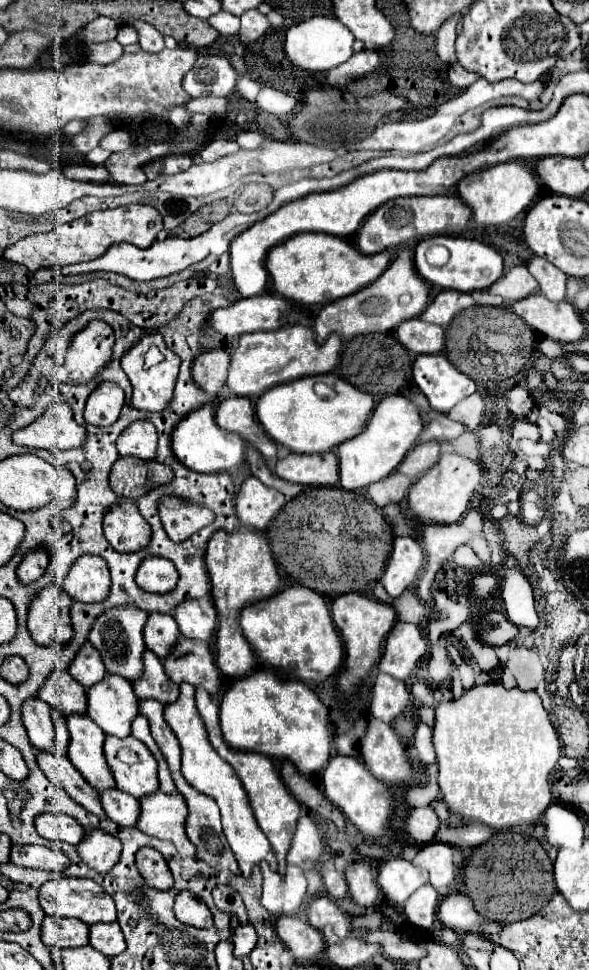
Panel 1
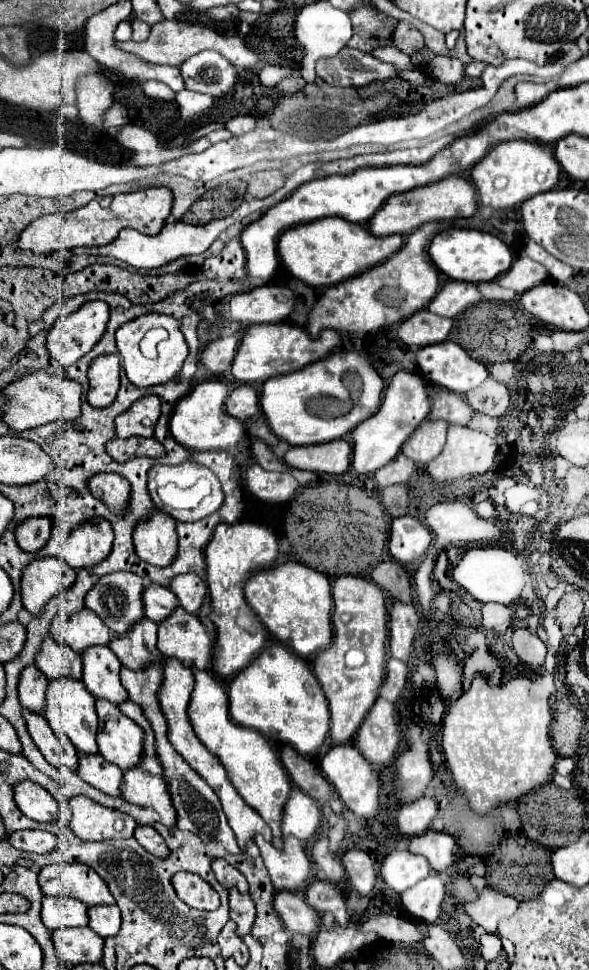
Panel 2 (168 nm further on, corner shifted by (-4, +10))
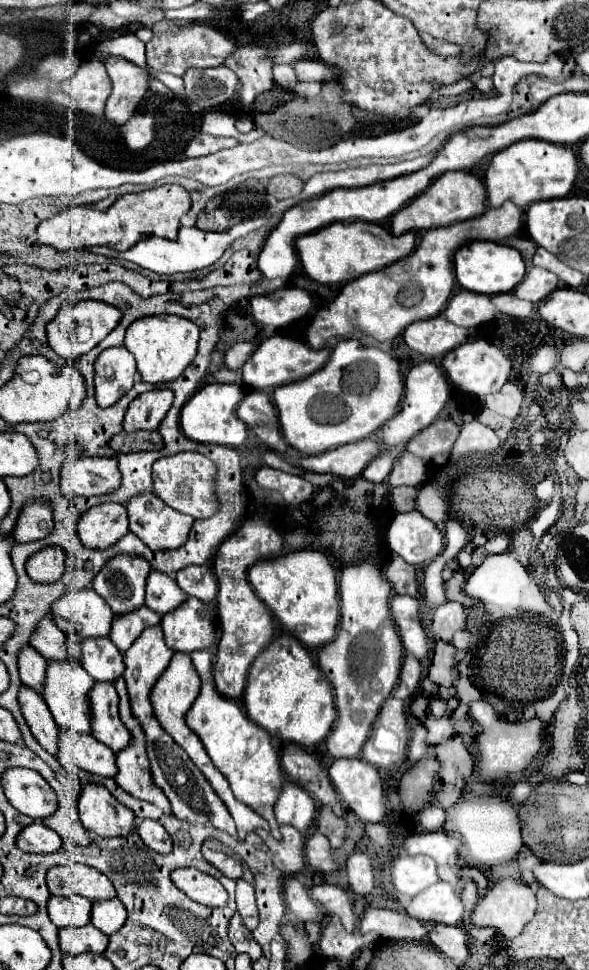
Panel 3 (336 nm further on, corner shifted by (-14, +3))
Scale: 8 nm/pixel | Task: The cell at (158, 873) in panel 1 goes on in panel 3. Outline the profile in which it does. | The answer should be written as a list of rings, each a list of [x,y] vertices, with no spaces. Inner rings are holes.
[[[142,820],[142,824],[138,826],[138,834],[142,838],[142,842],[156,850],[156,852],[170,852],[172,850],[172,840],[170,840],[170,834],[164,830],[164,826],[160,822],[154,822],[154,820]]]

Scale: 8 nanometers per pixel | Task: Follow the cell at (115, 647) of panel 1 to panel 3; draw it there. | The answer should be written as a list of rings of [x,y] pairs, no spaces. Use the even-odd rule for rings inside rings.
[[[116,556],[100,568],[92,588],[110,604],[114,614],[136,610],[144,604],[150,564],[142,556]]]

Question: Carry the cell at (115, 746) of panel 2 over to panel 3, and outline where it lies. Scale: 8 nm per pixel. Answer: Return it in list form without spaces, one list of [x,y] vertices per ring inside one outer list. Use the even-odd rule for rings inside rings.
[[[96,684],[88,692],[92,706],[92,736],[110,750],[120,752],[130,744],[128,730],[118,716],[118,696],[112,684]]]

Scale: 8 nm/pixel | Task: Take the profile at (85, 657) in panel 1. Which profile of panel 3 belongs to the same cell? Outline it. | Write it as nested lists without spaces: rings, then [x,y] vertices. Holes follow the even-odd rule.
[[[68,588],[68,592],[52,604],[52,616],[64,634],[78,632],[82,638],[88,638],[108,636],[114,612],[92,588],[82,588],[80,592]]]

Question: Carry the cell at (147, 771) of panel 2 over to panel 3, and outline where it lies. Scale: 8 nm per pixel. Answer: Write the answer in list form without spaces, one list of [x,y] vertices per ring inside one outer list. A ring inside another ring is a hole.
[[[120,676],[120,680],[114,682],[116,684],[116,690],[118,690],[118,696],[120,696],[120,720],[124,720],[124,726],[128,728],[130,736],[132,736],[132,744],[128,744],[128,748],[124,748],[124,752],[116,752],[116,766],[118,766],[118,772],[116,772],[116,782],[134,798],[138,800],[144,800],[144,802],[150,802],[150,804],[156,804],[158,808],[162,808],[164,812],[170,814],[170,804],[168,804],[168,798],[164,796],[164,792],[160,792],[160,788],[156,788],[154,780],[152,780],[152,772],[148,768],[148,758],[146,758],[146,740],[144,740],[144,732],[140,728],[140,724],[136,724],[136,720],[132,718],[132,712],[128,708],[128,694],[126,694],[126,684],[124,684],[124,678]]]

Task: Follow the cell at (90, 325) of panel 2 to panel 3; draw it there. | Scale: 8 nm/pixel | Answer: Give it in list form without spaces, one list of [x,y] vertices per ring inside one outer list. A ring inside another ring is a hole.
[[[76,300],[72,304],[64,302],[56,314],[56,318],[46,326],[46,336],[50,348],[68,360],[74,360],[80,354],[90,352],[100,340],[104,340],[120,322],[122,312],[116,306],[104,304],[100,300]]]

